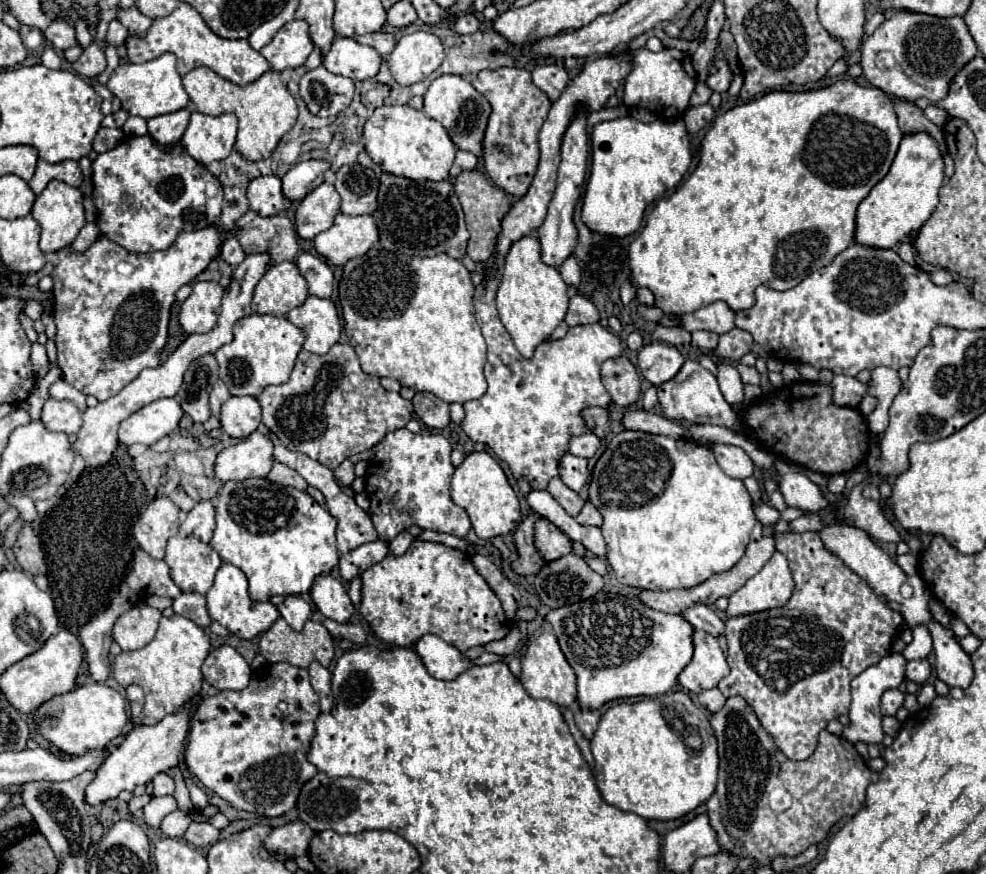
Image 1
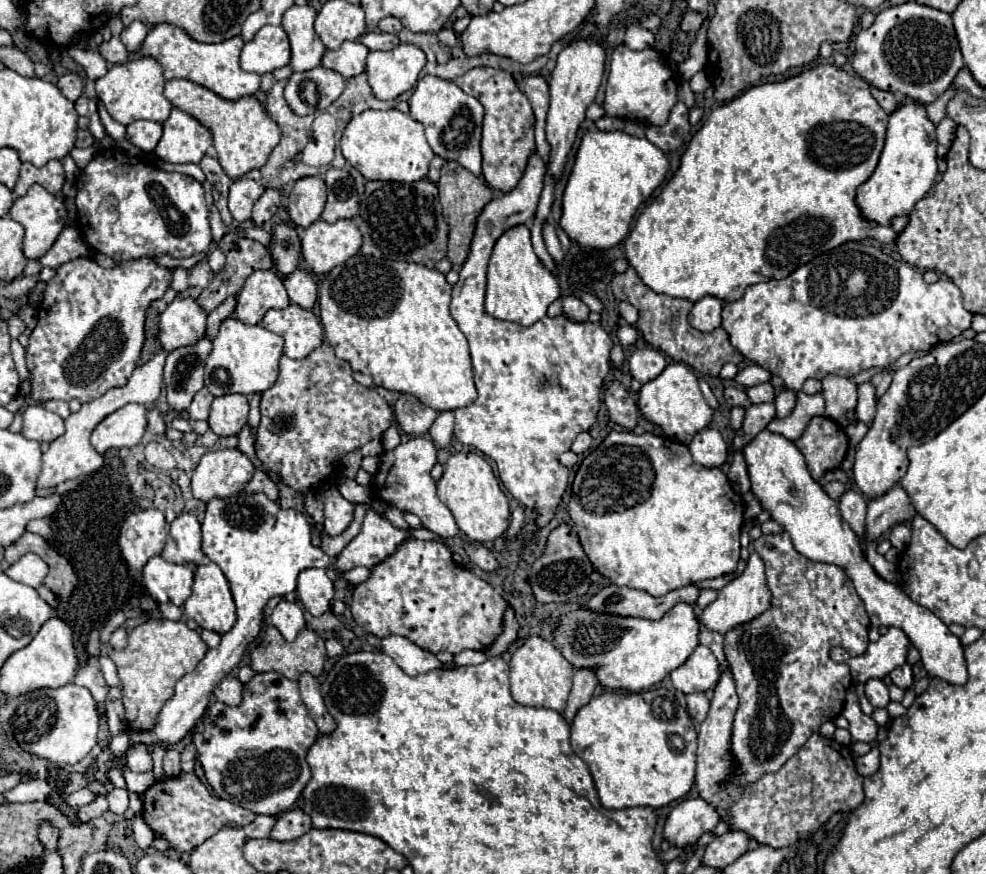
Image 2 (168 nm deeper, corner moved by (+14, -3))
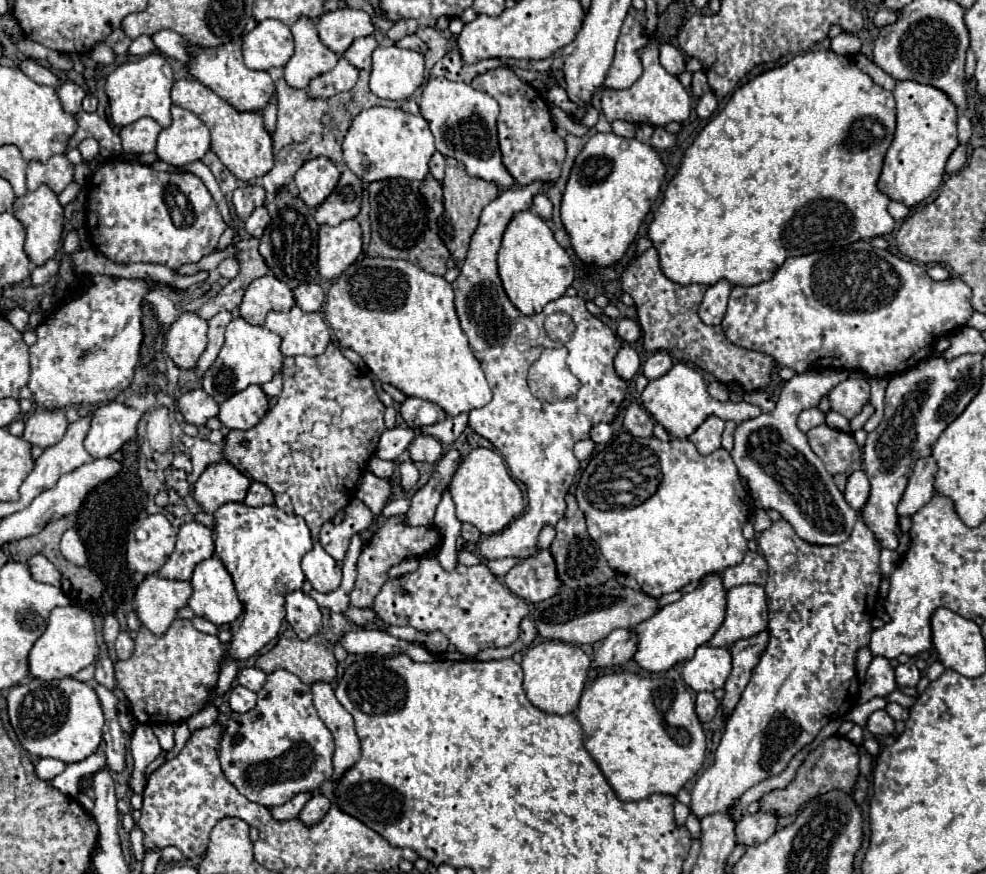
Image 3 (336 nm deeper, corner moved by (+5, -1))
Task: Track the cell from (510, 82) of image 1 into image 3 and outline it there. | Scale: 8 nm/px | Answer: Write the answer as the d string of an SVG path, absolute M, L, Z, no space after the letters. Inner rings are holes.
M496 68L472 80L472 88L490 94L500 104L498 118L498 140L504 158L504 166L516 178L520 186L528 186L532 182L554 182L560 176L564 158L566 158L566 142L560 138L552 124L550 108L540 92L536 92L530 84L522 82L512 70Z

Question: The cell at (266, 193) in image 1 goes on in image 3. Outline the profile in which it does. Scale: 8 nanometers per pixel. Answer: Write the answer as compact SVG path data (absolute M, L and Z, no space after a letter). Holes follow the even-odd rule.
M246 184L242 188L238 188L232 196L232 204L234 204L234 210L236 210L236 216L244 222L254 208L262 206L266 200L266 192L260 188L260 186L252 186L252 184Z

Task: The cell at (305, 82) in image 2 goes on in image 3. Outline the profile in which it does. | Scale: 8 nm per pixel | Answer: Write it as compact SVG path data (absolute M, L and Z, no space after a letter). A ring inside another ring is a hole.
M340 58L334 70L310 82L308 94L316 98L330 98L330 96L348 92L356 84L356 80L358 80L358 70L346 58Z

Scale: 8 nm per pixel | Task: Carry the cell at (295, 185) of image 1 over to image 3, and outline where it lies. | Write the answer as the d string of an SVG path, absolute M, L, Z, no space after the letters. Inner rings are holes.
M260 206L260 208L256 208L256 210L250 214L250 218L244 222L244 230L246 230L250 236L260 238L268 222L270 222L270 216L268 216L268 212L266 212L266 206Z

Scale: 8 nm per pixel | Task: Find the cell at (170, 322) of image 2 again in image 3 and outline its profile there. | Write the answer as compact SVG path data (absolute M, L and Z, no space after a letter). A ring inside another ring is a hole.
M184 312L172 322L166 336L166 354L182 370L194 370L200 354L206 350L208 324L198 314Z

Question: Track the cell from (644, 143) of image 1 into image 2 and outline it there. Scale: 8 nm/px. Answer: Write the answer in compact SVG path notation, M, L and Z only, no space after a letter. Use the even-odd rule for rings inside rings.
M589 130L575 156L565 194L561 228L571 240L587 248L611 248L625 240L639 206L663 184L669 160L647 138L637 138L621 130Z

